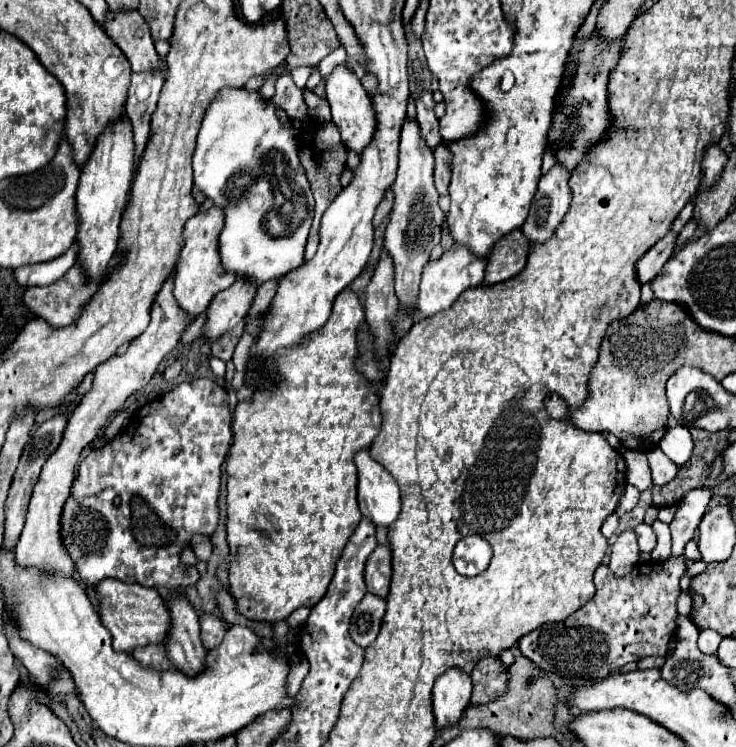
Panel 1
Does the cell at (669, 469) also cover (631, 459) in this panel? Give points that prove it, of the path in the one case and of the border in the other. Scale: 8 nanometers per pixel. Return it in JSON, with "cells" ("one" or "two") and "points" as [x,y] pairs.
{"cells":"two","points":[[647,453],[647,459],[649,469],[651,470],[653,485]]}

